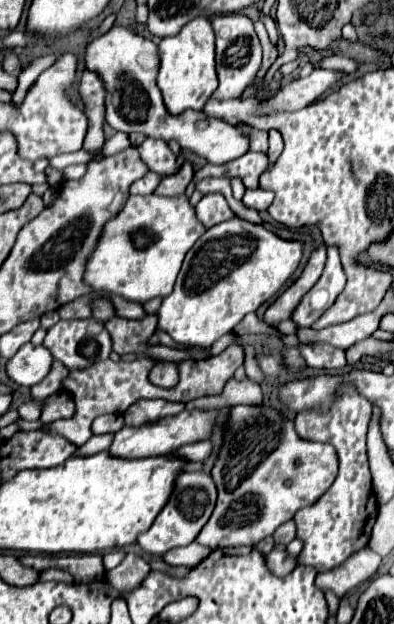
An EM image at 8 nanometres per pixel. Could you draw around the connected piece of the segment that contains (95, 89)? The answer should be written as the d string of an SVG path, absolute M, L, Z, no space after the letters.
M85 70L79 80L79 96L85 106L87 118L89 118L89 132L85 138L83 148L85 150L99 150L105 142L103 138L103 100L105 100L105 88L103 82L95 72Z

